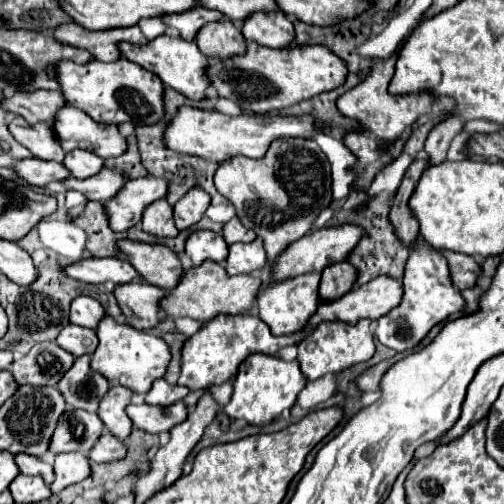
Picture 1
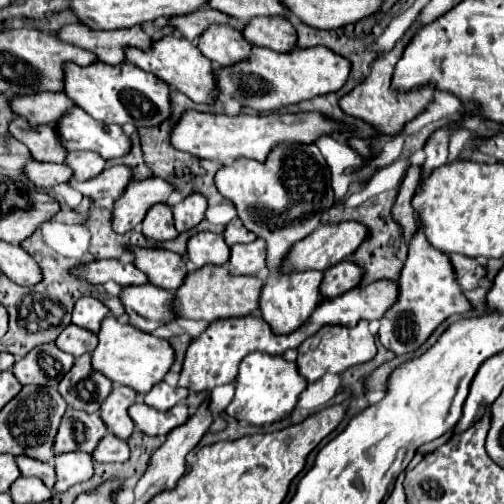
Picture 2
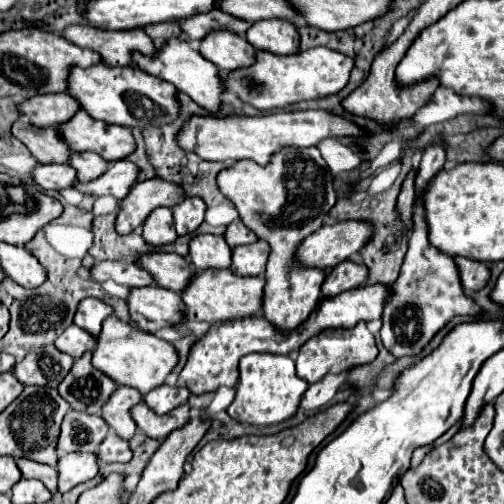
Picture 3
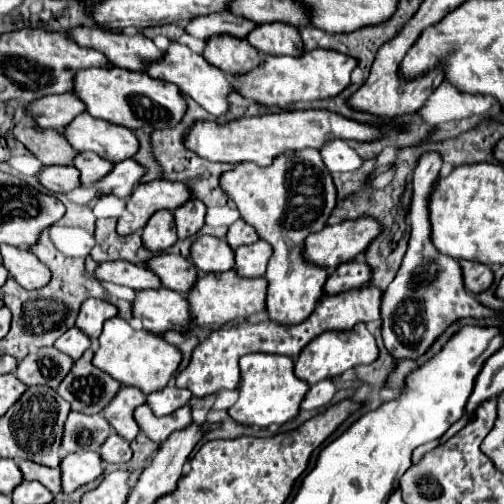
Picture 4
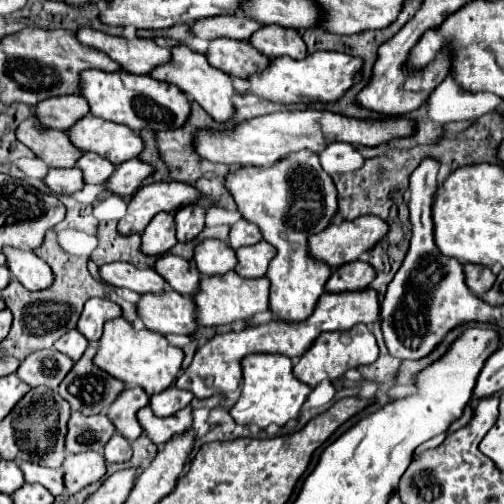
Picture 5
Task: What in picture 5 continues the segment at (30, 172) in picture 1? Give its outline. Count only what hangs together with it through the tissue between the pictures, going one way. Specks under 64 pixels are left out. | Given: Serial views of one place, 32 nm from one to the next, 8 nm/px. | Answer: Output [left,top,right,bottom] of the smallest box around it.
[42,168,84,194]

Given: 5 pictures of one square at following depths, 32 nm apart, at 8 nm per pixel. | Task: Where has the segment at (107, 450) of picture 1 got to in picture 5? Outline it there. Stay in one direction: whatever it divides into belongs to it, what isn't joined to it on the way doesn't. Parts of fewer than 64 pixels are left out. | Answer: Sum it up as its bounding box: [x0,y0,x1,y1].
[104,432,132,462]

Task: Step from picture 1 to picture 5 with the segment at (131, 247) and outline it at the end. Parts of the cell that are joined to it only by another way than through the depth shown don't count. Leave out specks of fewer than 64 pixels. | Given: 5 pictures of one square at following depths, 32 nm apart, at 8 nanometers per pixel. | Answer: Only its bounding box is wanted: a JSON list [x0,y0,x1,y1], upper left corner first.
[154,254,200,294]

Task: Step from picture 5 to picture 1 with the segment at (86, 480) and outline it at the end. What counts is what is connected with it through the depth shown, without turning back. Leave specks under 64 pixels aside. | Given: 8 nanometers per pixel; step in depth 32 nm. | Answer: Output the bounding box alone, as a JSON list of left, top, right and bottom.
[50,452,90,494]

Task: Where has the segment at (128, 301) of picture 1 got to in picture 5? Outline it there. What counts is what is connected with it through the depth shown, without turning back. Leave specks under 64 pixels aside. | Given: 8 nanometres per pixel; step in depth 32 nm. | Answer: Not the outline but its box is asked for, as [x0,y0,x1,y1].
[136,290,198,336]

